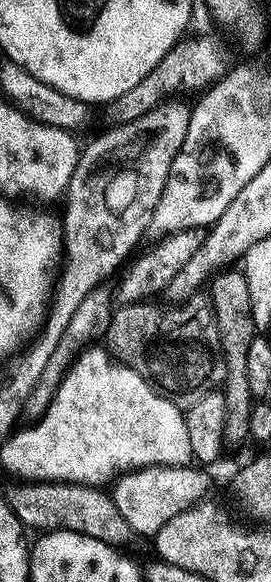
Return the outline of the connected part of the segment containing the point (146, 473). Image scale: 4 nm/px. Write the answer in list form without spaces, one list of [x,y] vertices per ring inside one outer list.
[[[192,465],[184,466],[147,466],[125,472],[112,483],[111,495],[123,519],[127,520],[132,533],[155,536],[171,516],[189,510],[206,497],[209,478],[201,470],[192,470]]]

